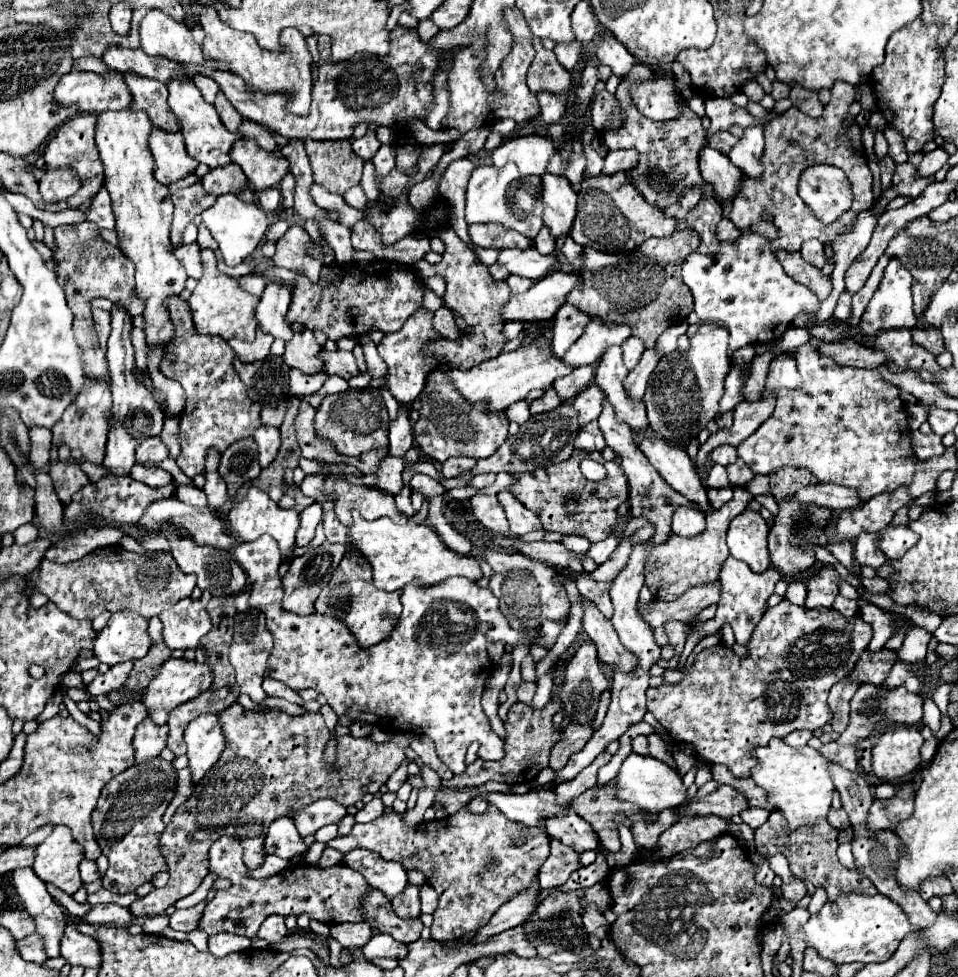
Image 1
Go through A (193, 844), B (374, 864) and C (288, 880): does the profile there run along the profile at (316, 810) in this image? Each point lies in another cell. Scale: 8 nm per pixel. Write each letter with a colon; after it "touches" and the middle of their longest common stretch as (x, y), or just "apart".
A: touches (316, 801)
B: apart
C: apart

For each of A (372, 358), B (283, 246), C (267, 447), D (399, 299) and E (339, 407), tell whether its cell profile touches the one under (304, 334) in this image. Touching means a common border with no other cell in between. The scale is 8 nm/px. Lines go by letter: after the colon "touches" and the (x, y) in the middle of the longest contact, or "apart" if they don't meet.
A: apart
B: apart
C: apart
D: touches (303, 324)
E: apart

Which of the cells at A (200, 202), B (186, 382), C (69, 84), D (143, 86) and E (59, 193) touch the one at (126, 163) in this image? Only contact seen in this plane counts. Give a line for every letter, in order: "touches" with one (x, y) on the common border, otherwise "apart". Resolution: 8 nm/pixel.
A: touches (171, 221)
B: touches (170, 317)
C: touches (114, 110)
D: touches (145, 113)
E: apart

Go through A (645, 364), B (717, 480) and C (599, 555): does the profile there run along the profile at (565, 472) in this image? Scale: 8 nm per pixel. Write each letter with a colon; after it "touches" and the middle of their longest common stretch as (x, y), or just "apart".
A: apart
B: apart
C: touches (603, 538)

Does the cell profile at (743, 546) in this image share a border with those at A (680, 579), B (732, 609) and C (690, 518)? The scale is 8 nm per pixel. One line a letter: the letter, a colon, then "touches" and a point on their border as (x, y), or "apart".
A: touches (728, 527)
B: touches (748, 564)
C: apart

